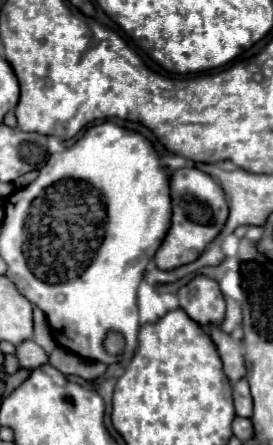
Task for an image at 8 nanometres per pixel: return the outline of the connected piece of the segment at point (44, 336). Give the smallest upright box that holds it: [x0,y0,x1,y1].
[32,308,56,354]

